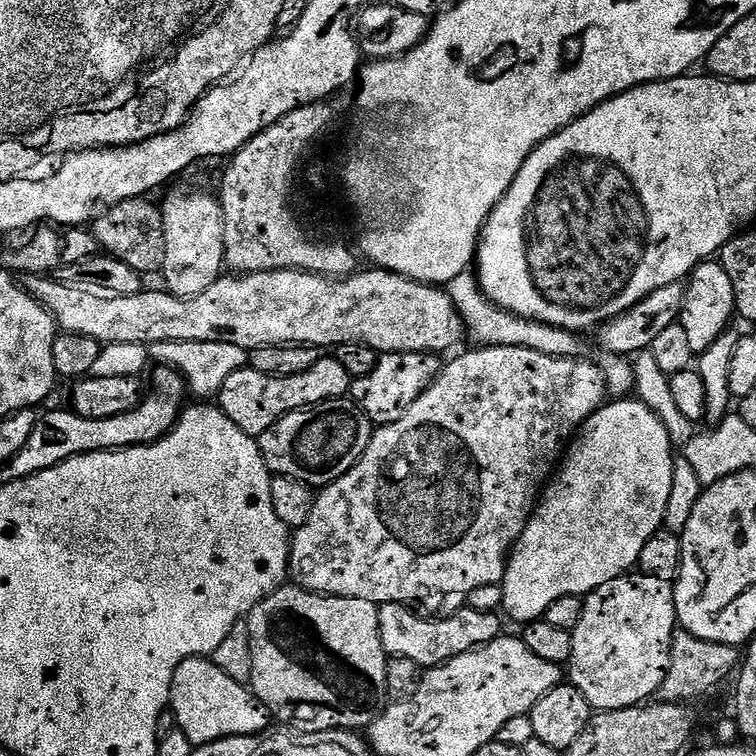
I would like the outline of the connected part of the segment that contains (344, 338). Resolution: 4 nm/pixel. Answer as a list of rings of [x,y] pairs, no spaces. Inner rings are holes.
[[[373,267],[372,272],[357,271],[351,276],[343,278],[333,278],[330,276],[319,276],[316,272],[302,272],[298,268],[283,268],[277,272],[246,272],[243,274],[224,274],[220,279],[210,286],[210,290],[202,290],[194,298],[178,298],[173,296],[167,290],[160,292],[151,292],[145,290],[134,294],[133,296],[118,296],[107,290],[101,290],[96,286],[85,286],[83,283],[63,284],[60,280],[48,280],[44,274],[28,274],[23,277],[23,287],[27,288],[33,298],[43,306],[46,311],[56,319],[59,331],[73,336],[85,336],[91,340],[98,341],[101,346],[105,344],[117,344],[118,342],[134,342],[149,346],[163,340],[197,340],[198,342],[210,342],[211,340],[222,340],[226,343],[233,343],[234,346],[240,346],[247,350],[270,346],[271,344],[315,344],[317,348],[324,350],[326,346],[335,346],[337,344],[365,344],[370,346],[377,354],[383,353],[401,353],[401,352],[427,352],[444,354],[447,348],[452,348],[459,342],[460,336],[465,335],[466,324],[457,308],[455,302],[448,297],[447,291],[443,287],[435,284],[423,284],[417,280],[411,280],[405,276],[400,276],[397,272],[385,272],[383,268]]]

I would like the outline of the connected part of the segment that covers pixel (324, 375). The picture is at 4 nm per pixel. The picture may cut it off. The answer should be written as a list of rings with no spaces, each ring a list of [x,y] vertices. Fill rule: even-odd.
[[[321,358],[317,364],[310,366],[302,374],[293,376],[267,376],[252,367],[240,368],[236,373],[232,373],[230,378],[226,379],[218,393],[218,407],[248,436],[259,438],[266,429],[274,426],[274,422],[280,417],[285,416],[287,412],[296,412],[299,408],[308,408],[311,404],[320,404],[324,400],[339,400],[349,395],[354,377],[346,370],[346,366],[335,358]]]

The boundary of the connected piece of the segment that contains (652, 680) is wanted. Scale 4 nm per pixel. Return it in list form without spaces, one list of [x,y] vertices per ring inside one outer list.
[[[639,570],[615,576],[601,588],[595,588],[593,592],[588,593],[584,600],[582,618],[578,626],[571,631],[572,657],[566,665],[566,672],[572,675],[569,676],[570,682],[597,713],[617,712],[651,701],[668,677],[677,628],[676,594],[669,581],[645,576]]]

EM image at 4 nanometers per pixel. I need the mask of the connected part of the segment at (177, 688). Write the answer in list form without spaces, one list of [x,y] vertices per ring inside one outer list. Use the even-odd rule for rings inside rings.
[[[208,658],[187,660],[174,670],[170,711],[176,717],[176,728],[194,746],[217,744],[233,736],[259,737],[268,728],[270,716],[245,685],[234,682]]]

